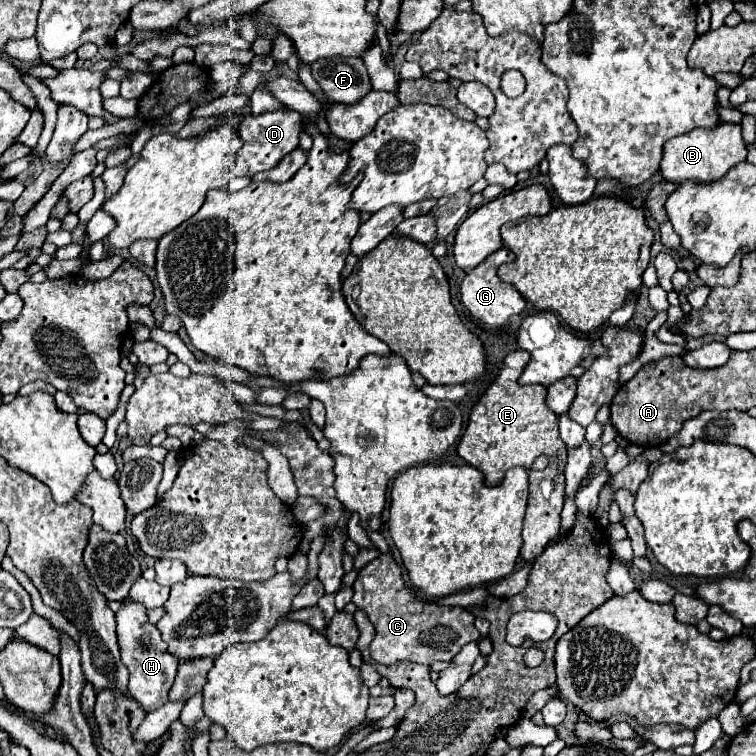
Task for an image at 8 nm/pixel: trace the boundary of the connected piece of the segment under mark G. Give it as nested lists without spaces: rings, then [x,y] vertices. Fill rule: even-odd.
[[[502,247],[502,249],[498,249],[496,253],[492,253],[488,259],[484,259],[480,265],[476,265],[472,271],[468,271],[466,277],[464,277],[464,281],[462,281],[462,285],[460,285],[460,293],[462,293],[460,299],[462,299],[464,307],[466,307],[476,319],[480,319],[480,321],[486,323],[486,325],[502,327],[502,325],[506,325],[506,323],[510,321],[512,315],[522,313],[522,309],[526,307],[524,297],[522,297],[512,285],[502,283],[502,281],[498,279],[498,275],[496,275],[498,267],[500,267],[502,263],[510,263],[512,259],[514,259],[514,253],[512,253],[508,247]]]

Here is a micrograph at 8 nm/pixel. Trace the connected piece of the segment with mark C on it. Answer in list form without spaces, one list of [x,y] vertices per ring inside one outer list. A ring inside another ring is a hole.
[[[380,553],[374,561],[362,567],[352,589],[352,601],[358,609],[366,611],[372,625],[376,627],[376,637],[370,643],[370,653],[372,659],[382,665],[392,665],[404,659],[422,665],[452,661],[464,645],[480,637],[478,629],[474,627],[476,617],[470,609],[418,601],[412,589],[404,585],[402,569],[390,553]]]

